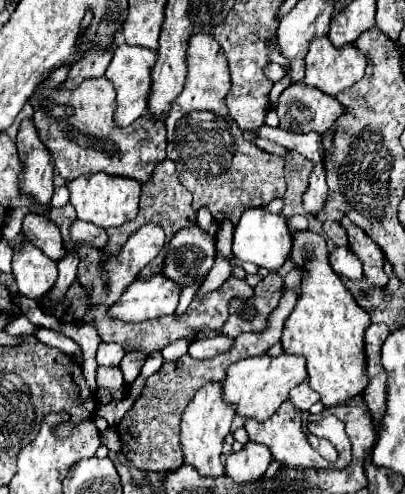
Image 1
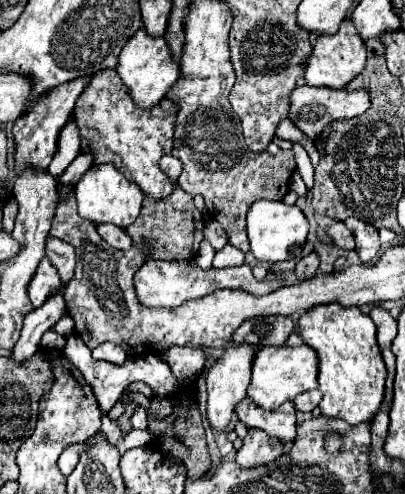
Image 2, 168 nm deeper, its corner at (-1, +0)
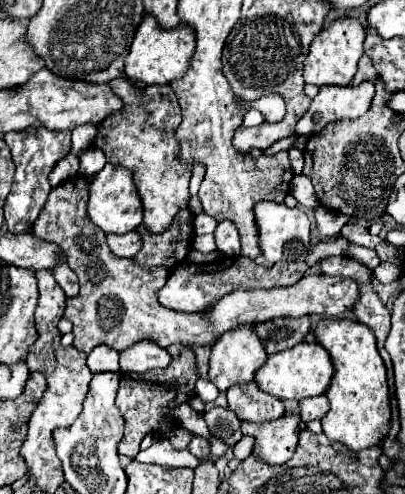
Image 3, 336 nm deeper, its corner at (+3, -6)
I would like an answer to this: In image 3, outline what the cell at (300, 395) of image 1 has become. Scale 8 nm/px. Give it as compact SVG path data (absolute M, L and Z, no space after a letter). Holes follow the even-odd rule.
M316 396L316 398L304 398L298 404L298 414L302 418L302 422L310 422L310 420L322 420L324 414L328 412L328 400L324 396Z

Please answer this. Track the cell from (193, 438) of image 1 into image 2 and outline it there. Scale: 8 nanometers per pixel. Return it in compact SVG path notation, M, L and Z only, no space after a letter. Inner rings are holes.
M228 344L224 354L210 368L206 382L208 382L208 422L212 428L224 432L230 422L230 416L234 414L236 404L246 396L254 356L256 356L256 350L250 344Z

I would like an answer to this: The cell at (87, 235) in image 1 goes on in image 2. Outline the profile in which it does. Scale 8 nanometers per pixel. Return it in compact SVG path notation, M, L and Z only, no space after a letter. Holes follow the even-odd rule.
M98 224L98 234L114 248L118 250L128 250L132 246L132 238L126 234L124 228L118 228L114 224Z

